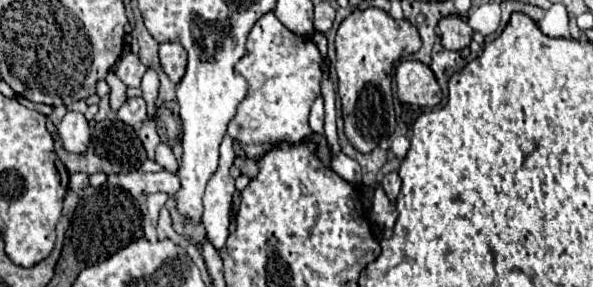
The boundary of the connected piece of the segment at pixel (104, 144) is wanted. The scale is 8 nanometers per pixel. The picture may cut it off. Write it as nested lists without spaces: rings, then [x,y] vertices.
[[[103,120],[97,122],[97,128],[93,130],[93,138],[91,144],[87,148],[85,154],[69,154],[65,152],[65,148],[61,146],[61,140],[55,138],[55,152],[61,158],[61,162],[67,166],[67,170],[73,172],[83,172],[83,174],[95,174],[95,172],[105,172],[105,174],[127,174],[133,170],[139,170],[141,164],[147,160],[145,148],[139,140],[139,136],[135,134],[135,130],[121,122],[121,120]]]

